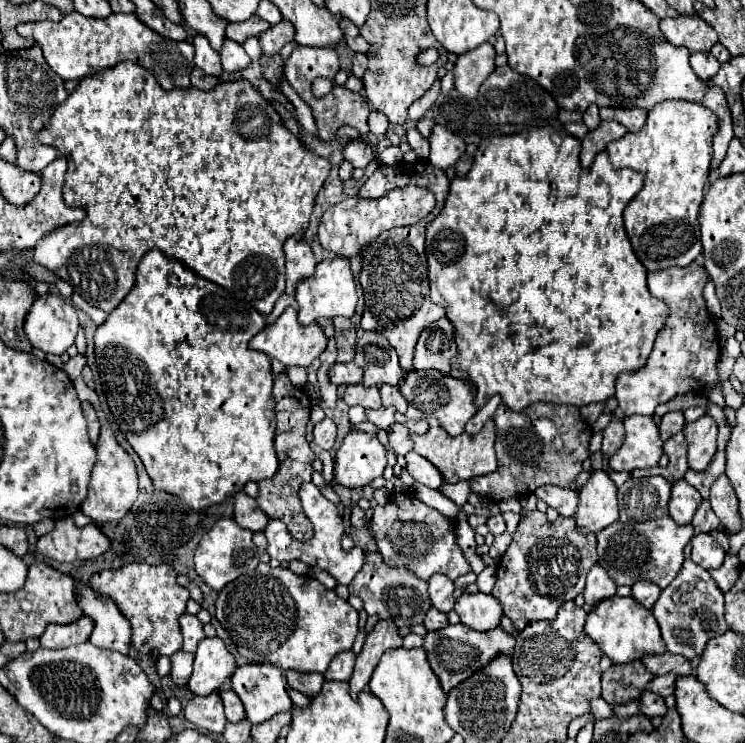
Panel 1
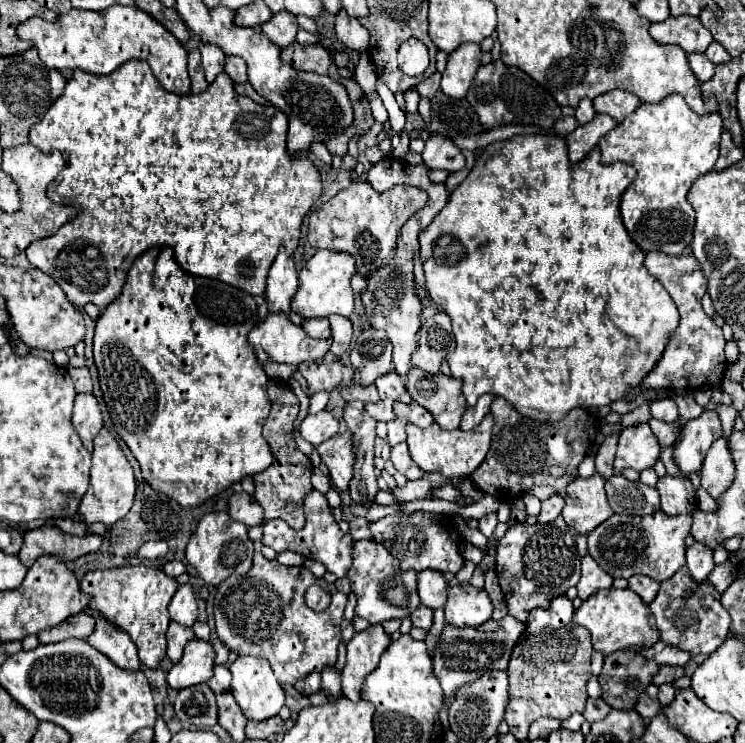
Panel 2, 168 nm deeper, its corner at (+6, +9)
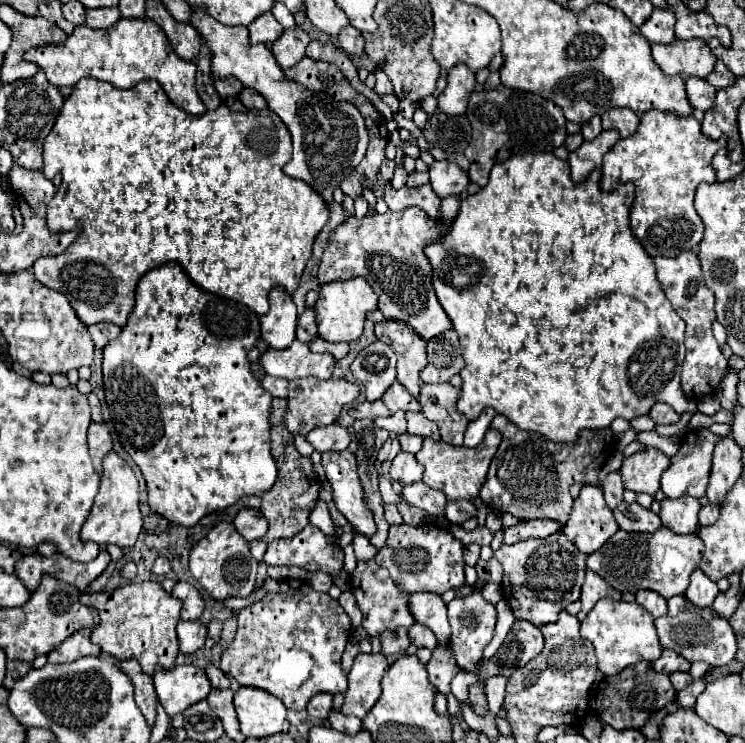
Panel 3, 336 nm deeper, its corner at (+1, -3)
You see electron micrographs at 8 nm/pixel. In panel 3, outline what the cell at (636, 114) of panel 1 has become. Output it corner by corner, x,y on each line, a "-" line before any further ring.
612,108
602,114
602,128
604,130
618,130
622,138
628,138
636,132
640,124
640,116
628,108

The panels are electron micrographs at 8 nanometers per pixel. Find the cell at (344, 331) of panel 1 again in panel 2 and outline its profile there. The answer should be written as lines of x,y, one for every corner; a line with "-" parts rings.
331,316
329,318
331,322
331,338
333,338
333,344
329,348
329,352
333,356
341,356
347,348
349,348
349,342
351,342
351,320
345,318
345,316

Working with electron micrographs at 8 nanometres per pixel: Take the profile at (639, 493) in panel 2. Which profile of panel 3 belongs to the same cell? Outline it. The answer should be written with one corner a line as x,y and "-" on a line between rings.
622,502
616,510
614,510
614,518
618,522
618,526
626,532
654,532
656,528
660,528
660,518
652,512
642,508
638,502

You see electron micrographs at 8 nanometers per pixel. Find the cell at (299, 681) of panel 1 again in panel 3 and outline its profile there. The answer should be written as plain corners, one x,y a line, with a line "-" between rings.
316,694
308,706
306,706
306,712
312,716
312,718
318,718
318,720
326,720
330,710
332,710
332,694

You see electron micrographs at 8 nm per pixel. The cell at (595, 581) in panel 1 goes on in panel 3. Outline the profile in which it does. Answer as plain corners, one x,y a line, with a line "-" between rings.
586,570
586,580
582,584
582,594
580,594
580,602
582,602
582,612
590,612
592,606
602,600
602,598
612,598
612,600
620,600
620,592
614,590
604,578
600,578
598,574
594,574
592,570

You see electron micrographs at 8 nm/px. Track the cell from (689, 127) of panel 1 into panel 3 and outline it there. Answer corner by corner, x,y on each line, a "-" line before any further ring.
646,112
640,118
638,130
624,140
618,140
606,154
604,154
604,164
602,164
602,180
600,188
602,190
614,190
618,184
632,182
636,186
636,200
630,212
630,226
644,250
654,258
654,256
676,256
682,250
692,250
694,246
700,244
704,224
700,216
694,210
694,192
700,182
716,182
714,170
710,166
712,156
724,146
724,138
720,140
710,140
708,136
702,134
700,122
694,116
684,116
676,118
664,112

